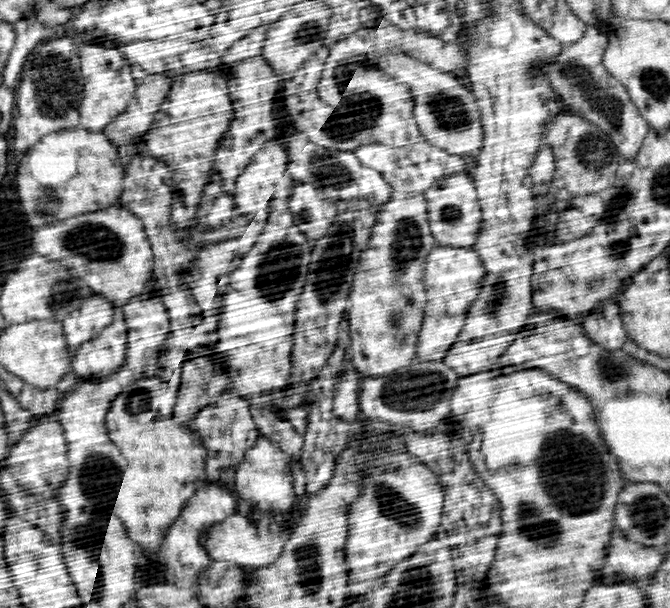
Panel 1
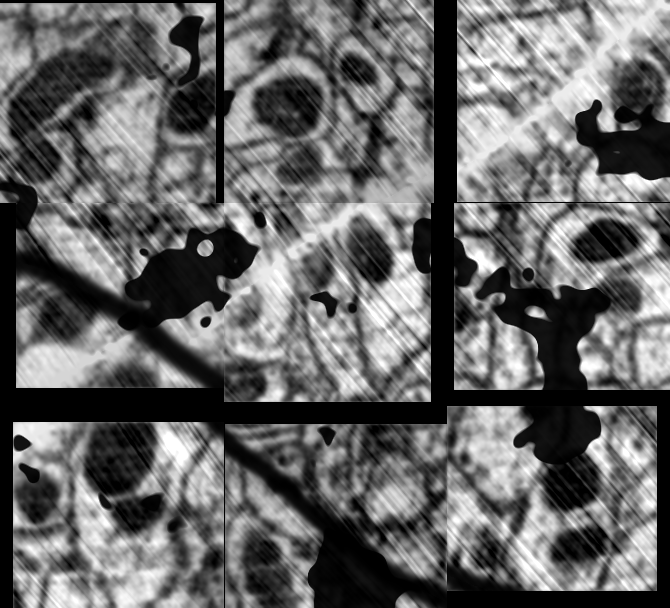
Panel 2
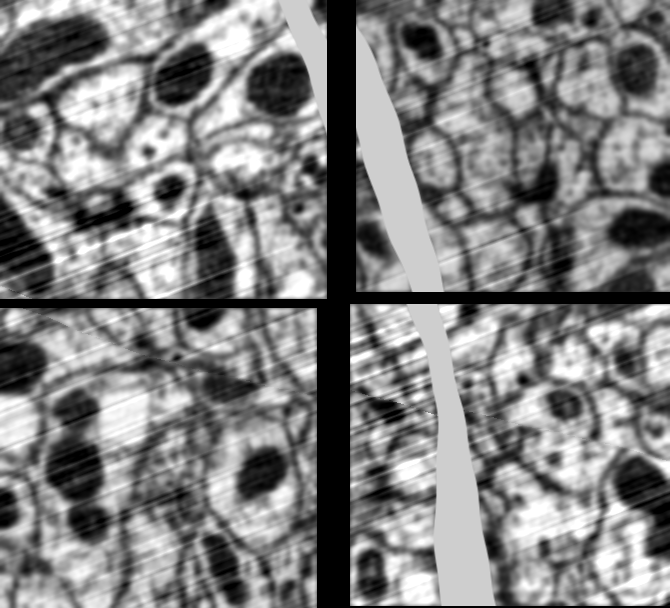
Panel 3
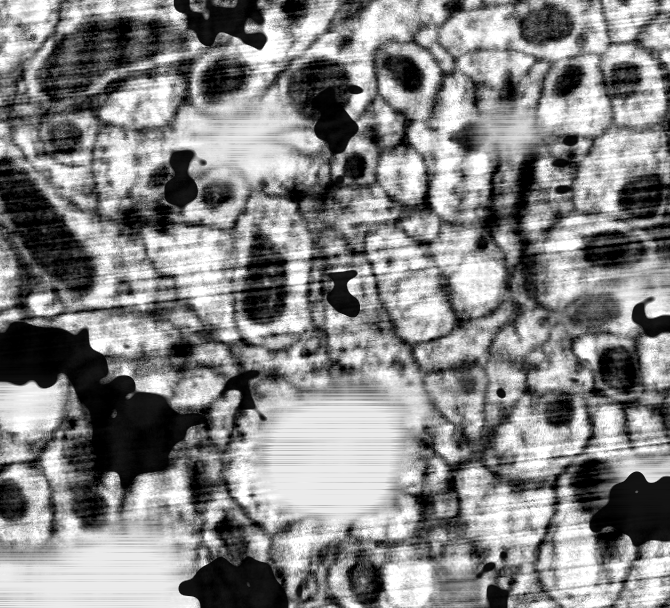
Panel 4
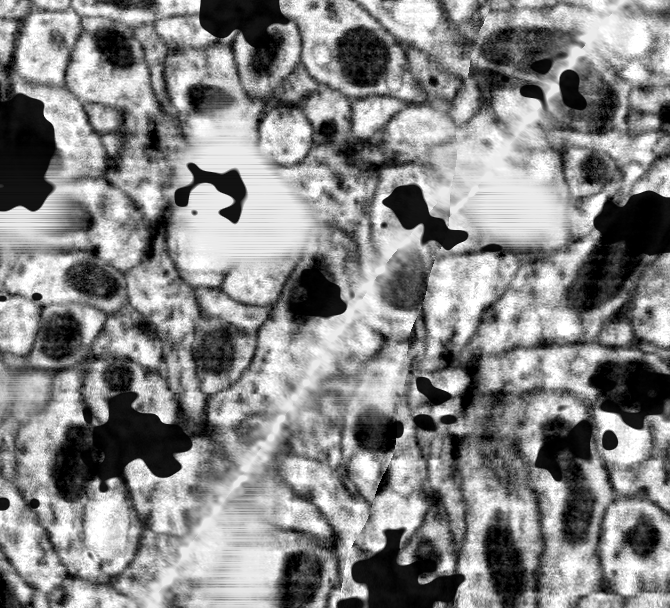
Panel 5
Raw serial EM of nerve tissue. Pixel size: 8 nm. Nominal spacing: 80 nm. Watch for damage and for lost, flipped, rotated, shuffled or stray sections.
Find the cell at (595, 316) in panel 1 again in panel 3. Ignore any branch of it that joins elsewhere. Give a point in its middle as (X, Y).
(20, 319)

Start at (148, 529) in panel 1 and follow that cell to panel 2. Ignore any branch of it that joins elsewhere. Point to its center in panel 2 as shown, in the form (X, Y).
(504, 438)

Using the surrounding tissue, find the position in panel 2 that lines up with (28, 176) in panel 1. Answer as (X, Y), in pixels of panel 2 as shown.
(667, 191)

